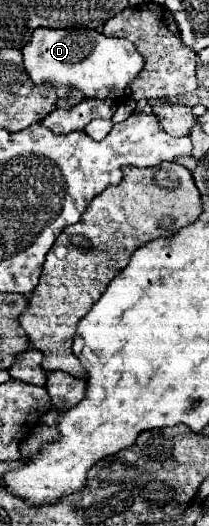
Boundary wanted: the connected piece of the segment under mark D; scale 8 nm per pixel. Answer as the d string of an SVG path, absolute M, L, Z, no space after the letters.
M37 28L23 48L23 64L35 84L53 82L59 96L67 98L71 88L79 88L85 98L109 98L123 102L127 82L143 68L143 58L129 40L107 38L95 30L49 30Z

